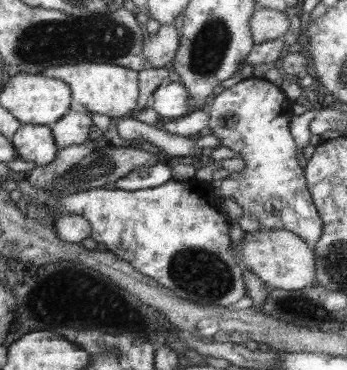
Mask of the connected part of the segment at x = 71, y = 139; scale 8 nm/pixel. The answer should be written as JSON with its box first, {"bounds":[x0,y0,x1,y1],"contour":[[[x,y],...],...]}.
{"bounds":[51,110,93,147],"contour":[[[70,110],[65,118],[51,127],[57,147],[81,144],[88,141],[93,122],[85,111]]]}

